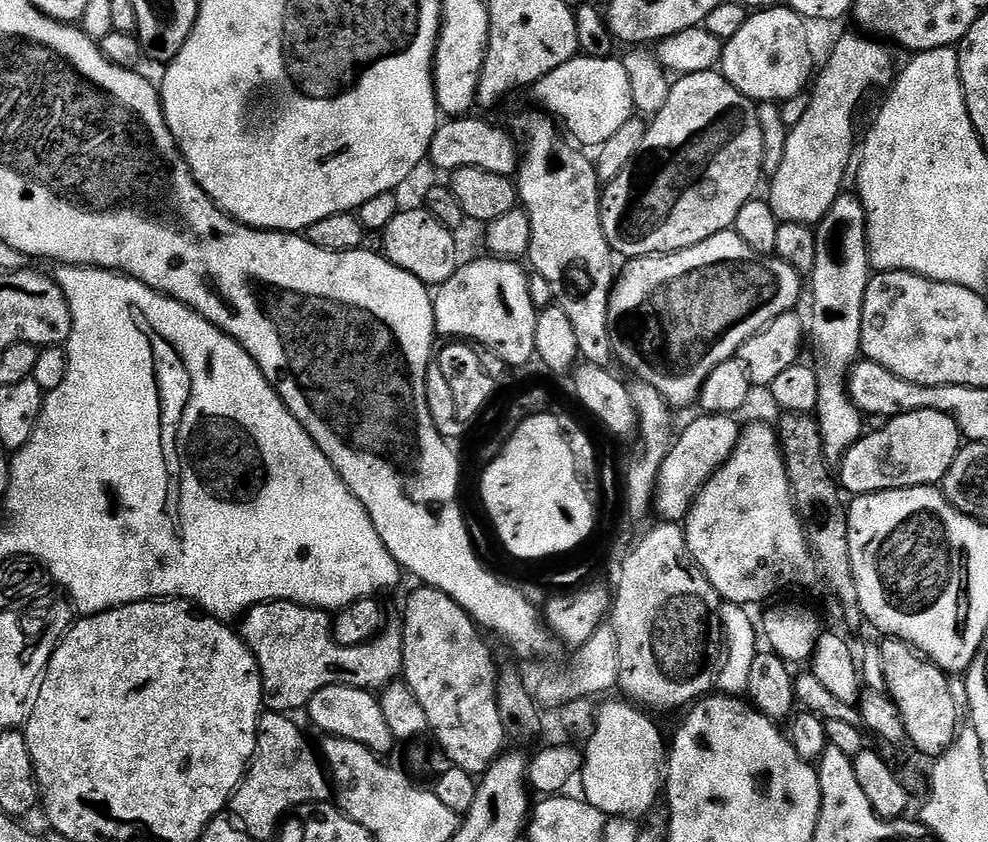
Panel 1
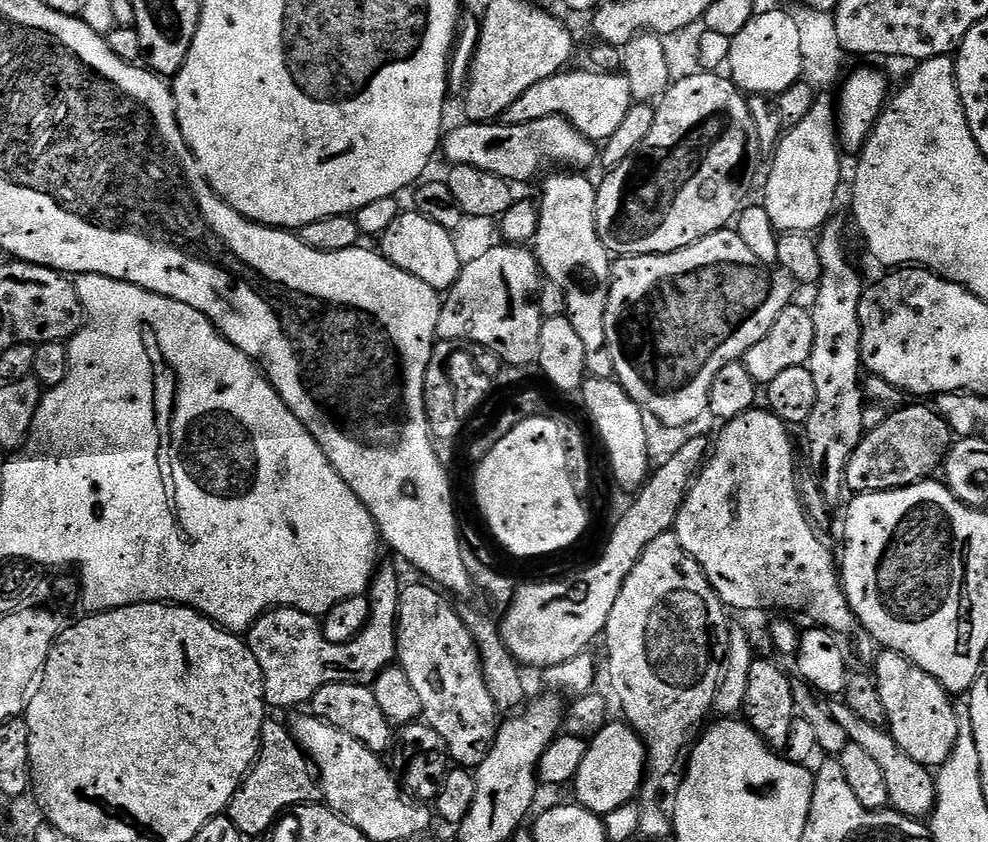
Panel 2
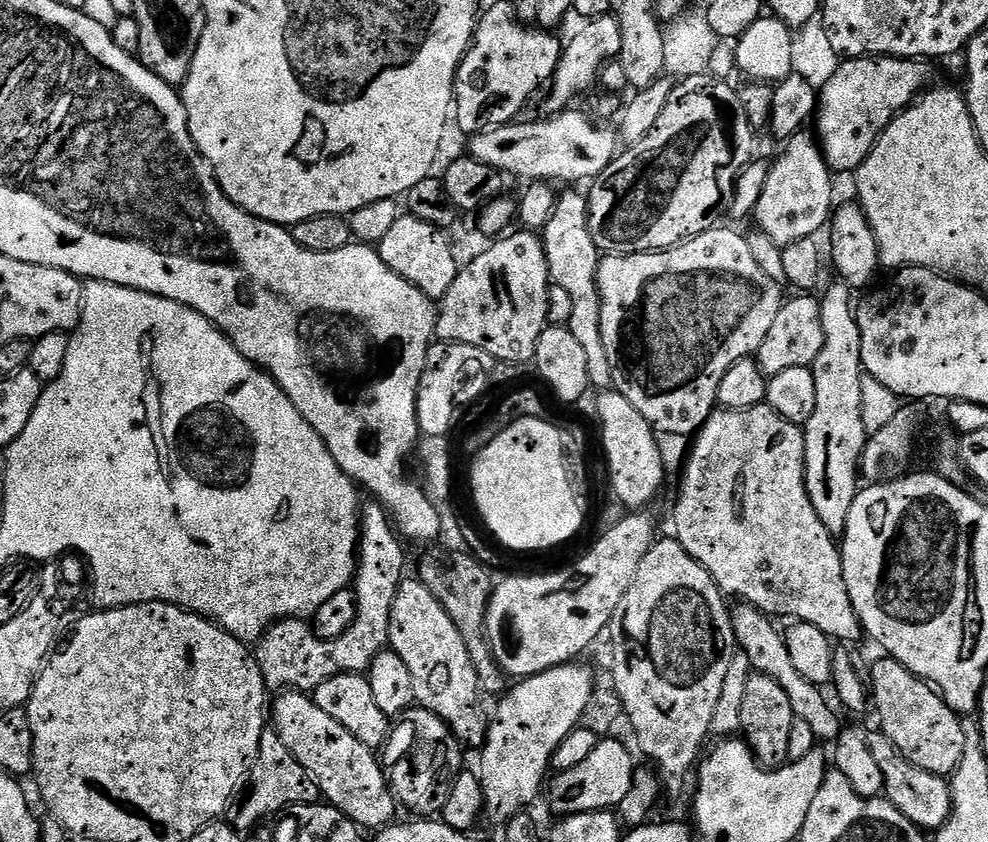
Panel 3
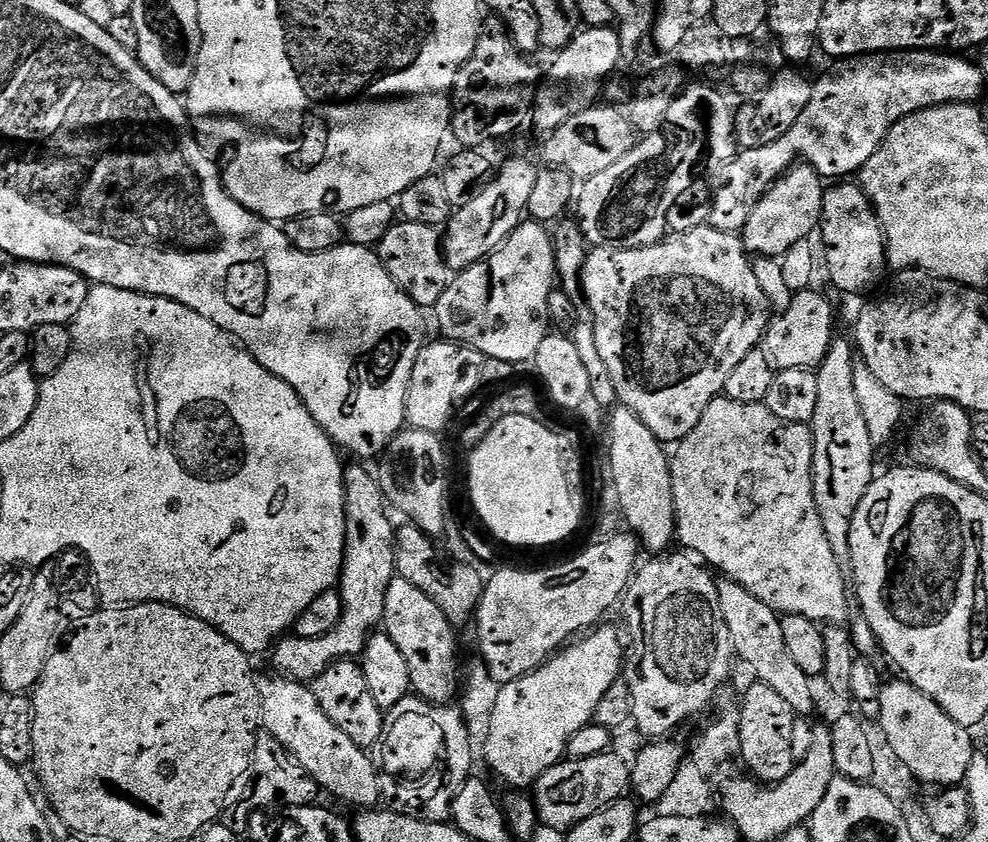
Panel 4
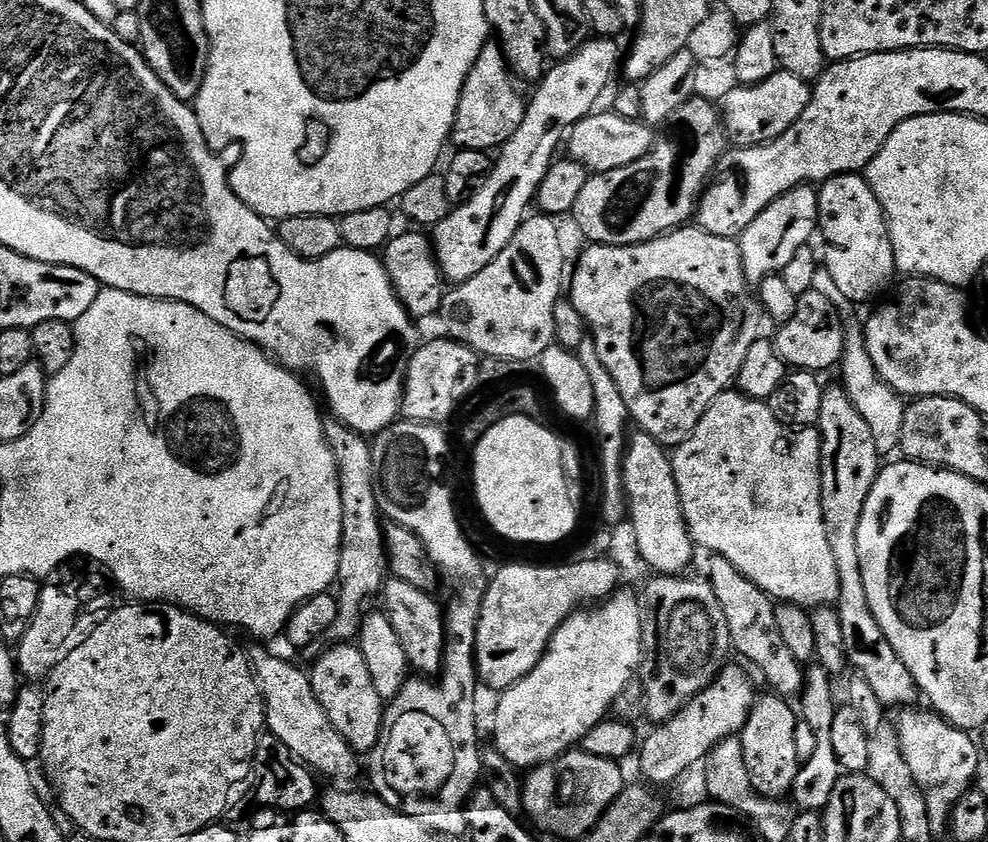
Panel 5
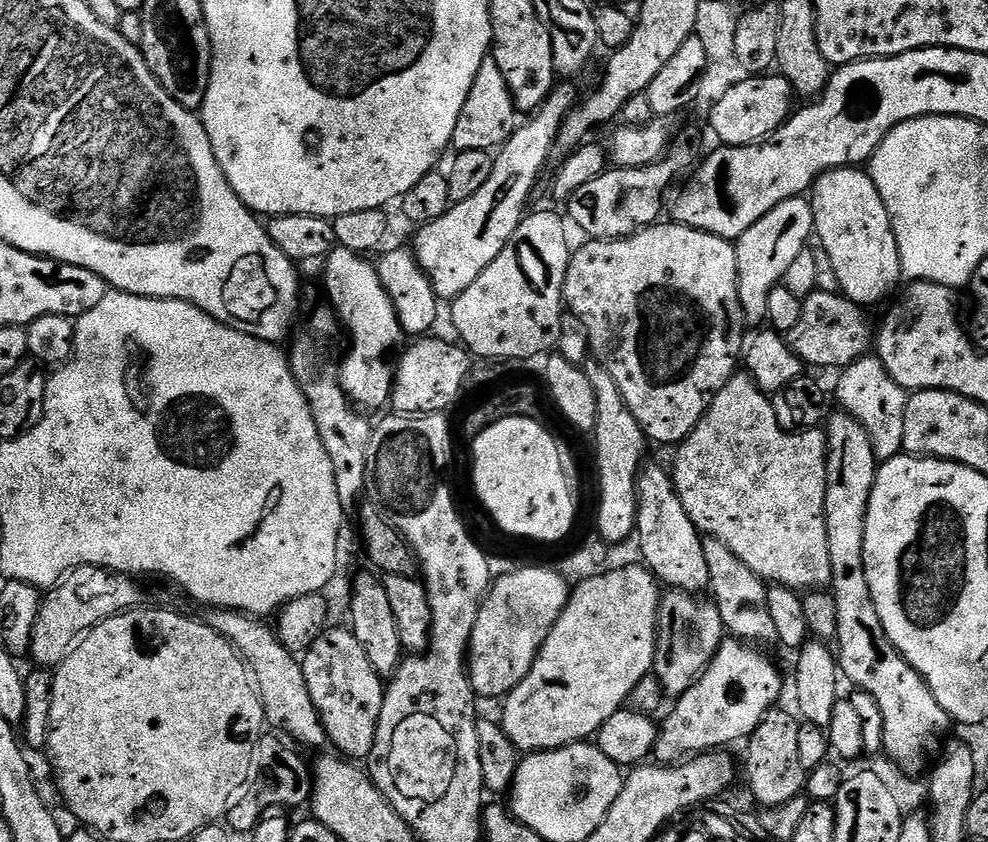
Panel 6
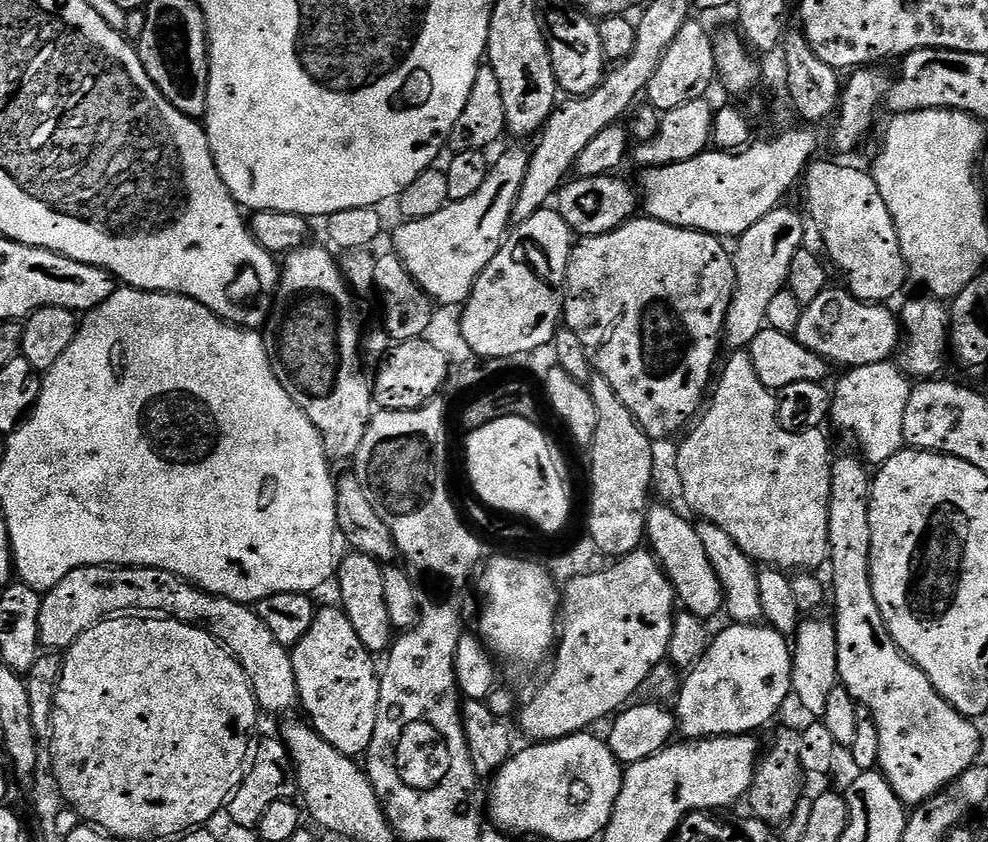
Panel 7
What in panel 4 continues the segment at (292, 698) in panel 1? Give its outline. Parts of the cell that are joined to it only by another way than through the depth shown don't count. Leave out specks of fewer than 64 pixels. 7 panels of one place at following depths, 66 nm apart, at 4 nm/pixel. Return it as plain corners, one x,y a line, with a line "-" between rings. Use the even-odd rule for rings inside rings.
352,462
344,470
344,509
346,510
346,542
344,564
340,568
338,591
342,598
340,624
322,638
300,638
285,635
271,649
272,664
281,677
301,682
316,680
339,660
351,660
363,653
366,642
381,627
386,610
386,590
396,575
397,525
388,517
390,505
384,489
375,475
367,472
365,465

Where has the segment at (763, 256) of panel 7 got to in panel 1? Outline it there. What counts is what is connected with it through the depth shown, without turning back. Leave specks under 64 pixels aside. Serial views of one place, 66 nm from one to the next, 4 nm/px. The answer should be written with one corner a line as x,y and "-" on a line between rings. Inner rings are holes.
867,35
864,36
844,36
835,41
832,45
832,53
830,54
827,61
822,64
822,67
819,69
820,77
815,77
814,83
811,85
810,91
812,90
812,96
807,97
808,105
806,106
806,114
802,114
802,118
796,124
791,125
788,137
786,138
786,154
782,154
782,162
778,166
778,170
770,178
770,183
772,184
768,188
768,193
766,193
766,199
768,205
774,210
776,219
783,222
789,220
790,222
798,222
799,224
806,224
809,226
815,226
820,223
820,219
826,214
826,210
830,208
836,201
837,197
842,194
842,189
840,188
844,184
844,171
848,168
848,159
853,159
854,148
852,152
852,143
857,143
858,132
856,136
856,111
860,108
860,103
864,100
864,95
867,94
871,88
880,88
883,89
885,86
891,85
894,79
894,68
892,72
892,56
883,48
885,45
881,43
879,39
869,38

